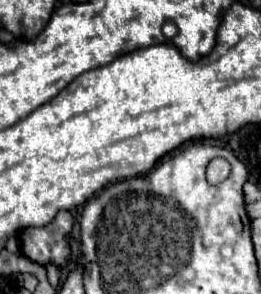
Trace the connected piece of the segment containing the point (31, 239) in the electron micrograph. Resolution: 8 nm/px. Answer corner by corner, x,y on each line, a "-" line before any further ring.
59,211
57,217
45,225
45,227
29,227
25,229
21,235
19,235
19,249
21,253
31,259
31,261
37,261
39,265
57,265
57,267
67,267
69,261
71,261
71,247
67,243
67,233
71,231
71,225
73,225
73,219
71,219
71,213
69,211

